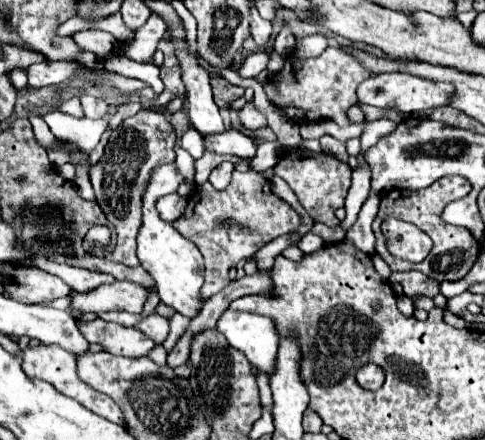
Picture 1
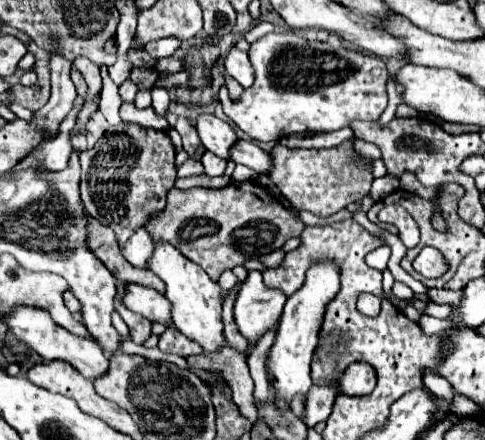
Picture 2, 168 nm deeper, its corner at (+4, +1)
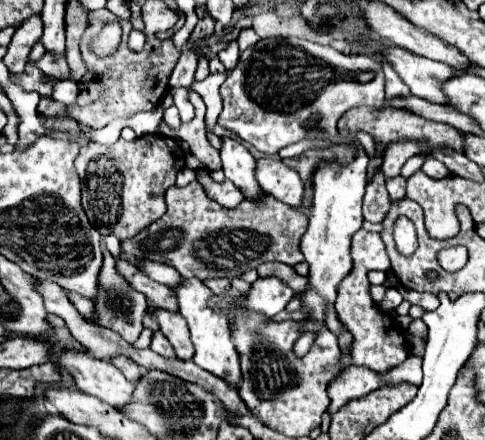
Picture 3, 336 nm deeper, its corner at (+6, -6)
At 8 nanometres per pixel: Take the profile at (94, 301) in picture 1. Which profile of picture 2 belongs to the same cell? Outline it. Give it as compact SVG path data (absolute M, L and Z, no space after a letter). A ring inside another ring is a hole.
M126 283L126 291L122 293L120 301L130 311L134 311L138 315L144 315L150 321L160 321L160 323L172 325L170 301L162 293L158 293L158 291L150 289L150 287Z

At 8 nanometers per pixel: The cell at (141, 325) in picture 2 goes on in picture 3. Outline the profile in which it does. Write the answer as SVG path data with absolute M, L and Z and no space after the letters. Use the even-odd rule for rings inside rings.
M104 250L104 260L102 260L102 268L100 268L100 276L98 276L98 284L100 284L100 292L94 298L94 314L98 318L98 324L102 328L110 328L114 332L118 332L126 342L136 342L136 338L142 332L142 318L144 312L148 308L148 302L144 298L142 292L136 292L118 272L116 272L116 258Z

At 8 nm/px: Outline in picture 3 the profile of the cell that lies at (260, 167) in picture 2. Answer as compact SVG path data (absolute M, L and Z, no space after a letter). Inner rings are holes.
M262 158L258 160L256 178L260 188L274 196L276 200L298 208L302 204L304 196L304 182L300 180L298 172L288 168L282 160L274 158Z

